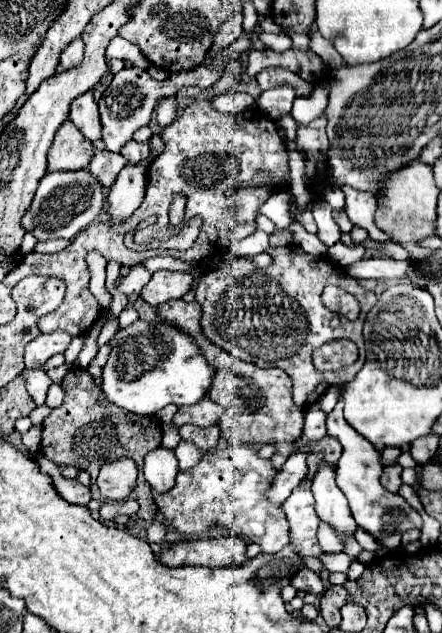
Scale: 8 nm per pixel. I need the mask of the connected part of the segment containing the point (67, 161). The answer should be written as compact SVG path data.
M65 122L47 152L47 170L83 170L89 166L89 158L93 156L91 142L81 134L81 130L73 122Z

